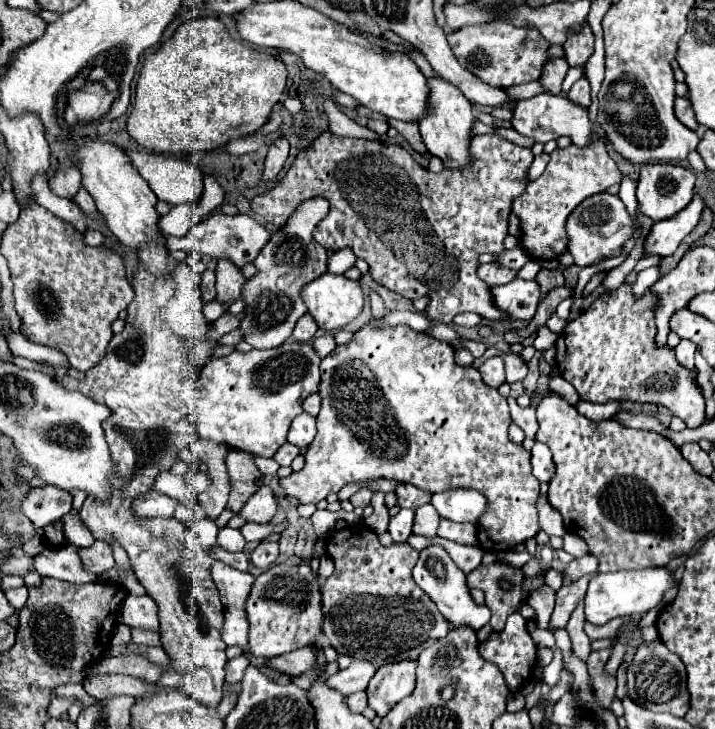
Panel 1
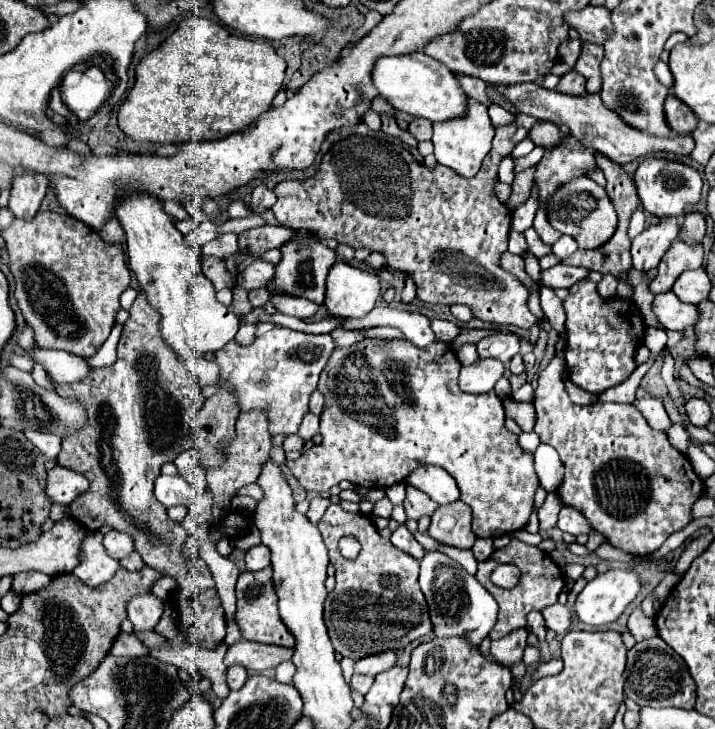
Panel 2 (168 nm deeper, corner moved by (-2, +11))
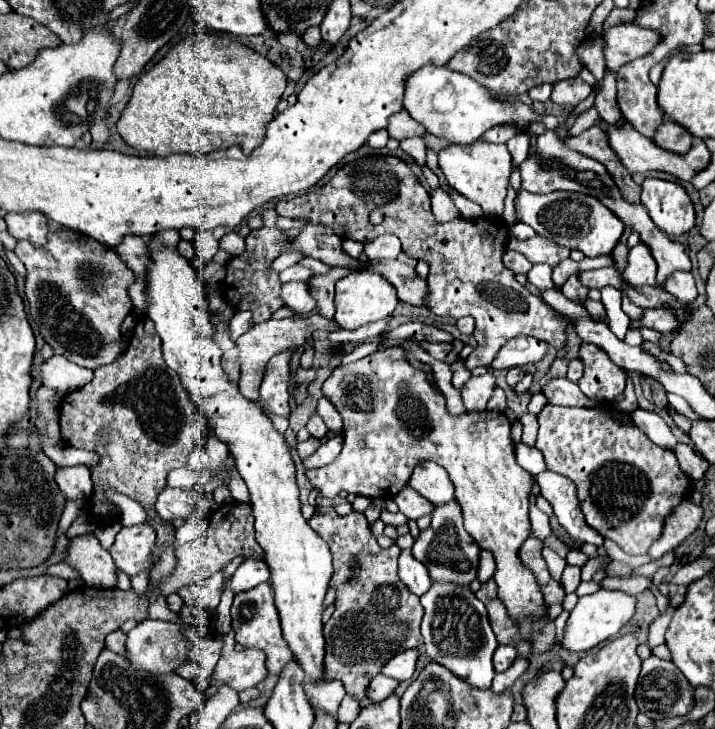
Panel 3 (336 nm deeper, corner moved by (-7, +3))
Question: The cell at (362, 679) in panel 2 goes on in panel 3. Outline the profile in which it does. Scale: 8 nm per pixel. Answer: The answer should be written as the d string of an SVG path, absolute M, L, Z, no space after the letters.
M377 674L377 676L371 680L369 688L367 688L367 698L369 698L371 702L379 702L379 700L387 698L389 694L393 694L395 688L397 688L397 684L399 684L397 680L393 680L393 678L389 678L389 676L383 676L383 674Z

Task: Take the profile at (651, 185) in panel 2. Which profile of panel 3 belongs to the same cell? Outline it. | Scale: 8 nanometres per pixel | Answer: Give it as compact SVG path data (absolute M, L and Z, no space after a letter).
M645 178L641 184L641 200L651 220L671 236L681 236L695 226L695 208L681 184Z

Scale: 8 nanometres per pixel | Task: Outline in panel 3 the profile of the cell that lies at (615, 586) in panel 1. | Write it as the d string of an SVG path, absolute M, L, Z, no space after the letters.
M599 590L595 594L581 596L567 620L565 638L561 640L561 644L571 652L585 652L589 648L601 644L603 640L615 636L625 624L631 622L633 614L635 614L635 602L637 602L635 596L625 594L621 590Z

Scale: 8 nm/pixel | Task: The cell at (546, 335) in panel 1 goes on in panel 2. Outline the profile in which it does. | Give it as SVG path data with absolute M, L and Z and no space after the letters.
M558 264L554 268L542 270L542 282L548 288L570 288L570 284L588 278L588 268L572 268L566 264Z

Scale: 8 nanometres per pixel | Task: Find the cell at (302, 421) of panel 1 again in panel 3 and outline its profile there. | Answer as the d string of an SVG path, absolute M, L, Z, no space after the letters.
M313 414L313 416L309 418L307 430L309 430L309 434L311 434L313 438L319 438L319 440L327 436L327 426L323 424L323 420L321 420L317 414Z

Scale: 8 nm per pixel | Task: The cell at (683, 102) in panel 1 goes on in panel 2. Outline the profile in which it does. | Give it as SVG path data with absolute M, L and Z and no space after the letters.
M674 96L666 98L664 114L666 114L668 126L676 134L690 134L698 124L698 118L694 116L694 112L690 112L690 108L686 108L686 104L678 104L678 100L674 100Z

